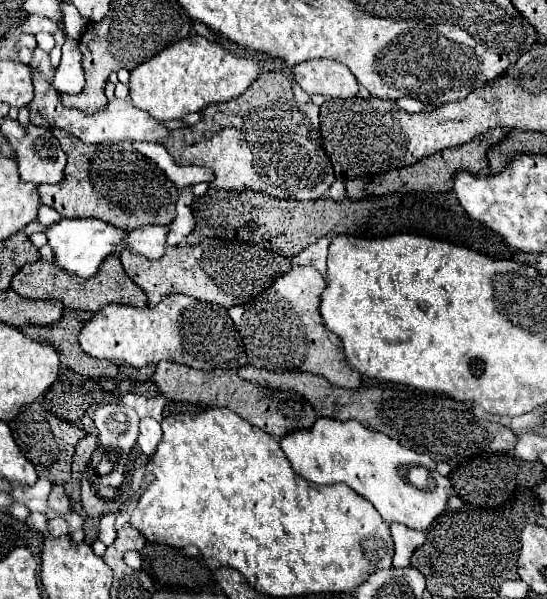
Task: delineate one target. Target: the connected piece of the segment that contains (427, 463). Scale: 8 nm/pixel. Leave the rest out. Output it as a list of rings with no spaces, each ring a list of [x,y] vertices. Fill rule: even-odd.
[[[323,417],[307,431],[285,435],[281,447],[301,477],[317,485],[349,485],[355,493],[371,501],[387,523],[397,521],[423,531],[449,507],[451,481],[437,471],[437,465],[429,455],[415,453],[413,449],[399,445],[397,439],[369,429],[359,421],[341,423]],[[415,467],[421,467],[421,481],[411,479]]]

